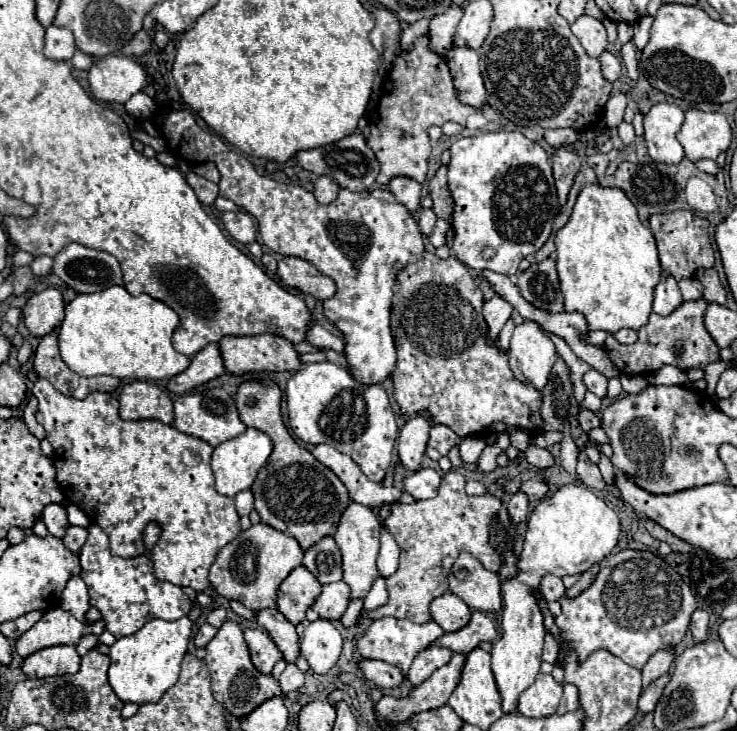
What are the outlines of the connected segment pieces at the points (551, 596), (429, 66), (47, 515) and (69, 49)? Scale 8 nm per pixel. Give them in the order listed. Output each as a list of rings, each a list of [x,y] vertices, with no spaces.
[[[545,575],[543,581],[541,581],[541,595],[543,595],[547,601],[559,601],[559,599],[565,595],[565,587],[563,587],[561,577]]]
[[[421,37],[415,41],[413,51],[399,49],[393,71],[385,81],[385,91],[391,99],[381,101],[379,115],[371,123],[371,135],[367,139],[381,163],[381,173],[377,179],[379,185],[387,185],[393,177],[409,177],[423,183],[427,179],[427,159],[431,155],[431,143],[425,143],[427,129],[447,121],[465,125],[467,117],[479,111],[457,101],[445,59],[431,53],[427,43],[429,39]]]
[[[47,505],[45,511],[43,511],[43,521],[49,529],[49,533],[53,537],[59,537],[63,539],[67,527],[69,527],[69,521],[67,521],[67,513],[65,513],[65,507],[63,505]]]
[[[47,27],[45,33],[45,57],[55,61],[69,61],[75,53],[75,39],[69,29],[63,27]]]

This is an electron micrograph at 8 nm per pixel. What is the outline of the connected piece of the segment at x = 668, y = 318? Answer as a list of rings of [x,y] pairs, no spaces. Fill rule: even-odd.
[[[695,299],[681,303],[669,315],[653,313],[649,323],[639,329],[639,339],[633,345],[621,345],[615,341],[613,335],[607,335],[605,351],[615,363],[615,367],[625,375],[649,375],[661,369],[663,365],[673,365],[683,371],[691,367],[705,367],[719,359],[719,347],[703,323],[707,305],[709,303],[705,299]]]

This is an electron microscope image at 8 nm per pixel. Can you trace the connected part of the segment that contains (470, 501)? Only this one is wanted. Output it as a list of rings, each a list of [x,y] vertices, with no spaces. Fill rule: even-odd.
[[[449,471],[439,487],[437,497],[415,501],[411,505],[405,503],[391,503],[391,513],[383,521],[385,529],[393,535],[401,549],[399,569],[395,575],[387,577],[387,591],[389,601],[375,609],[363,611],[365,619],[381,619],[381,617],[397,617],[397,619],[411,619],[415,623],[427,623],[431,619],[429,605],[435,597],[443,595],[447,585],[447,575],[451,571],[453,561],[459,553],[467,551],[475,555],[489,571],[499,571],[501,557],[497,549],[489,543],[491,537],[491,523],[493,517],[501,511],[501,499],[493,495],[471,497],[465,493],[465,479],[457,471]]]

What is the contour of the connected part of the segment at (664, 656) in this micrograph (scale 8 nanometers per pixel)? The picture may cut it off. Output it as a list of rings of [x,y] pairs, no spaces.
[[[665,647],[665,649],[657,651],[655,655],[651,655],[647,665],[643,667],[643,687],[649,687],[659,675],[665,675],[669,671],[673,659],[675,659],[673,647]]]

